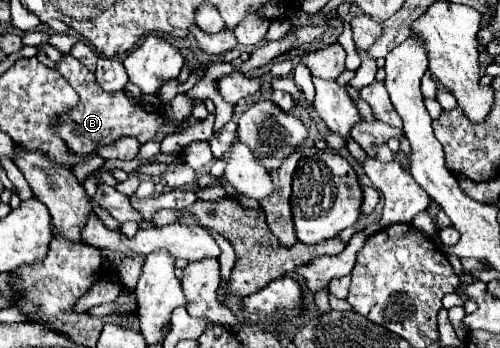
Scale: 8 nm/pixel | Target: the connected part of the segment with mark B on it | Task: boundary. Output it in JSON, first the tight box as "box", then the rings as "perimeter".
{"box":[54,54,168,156],"perimeter":[[[64,54],[60,64],[54,64],[54,68],[64,74],[64,78],[68,80],[68,84],[78,92],[80,96],[80,104],[72,110],[72,114],[62,116],[56,132],[58,136],[68,144],[68,148],[78,154],[78,156],[88,156],[96,150],[96,146],[104,146],[110,144],[122,136],[134,136],[138,138],[140,144],[144,144],[146,140],[152,140],[156,136],[156,132],[166,126],[168,118],[160,112],[160,110],[152,110],[148,112],[142,104],[134,104],[126,92],[102,92],[94,74],[84,68],[78,60],[74,60],[70,54]]]}

